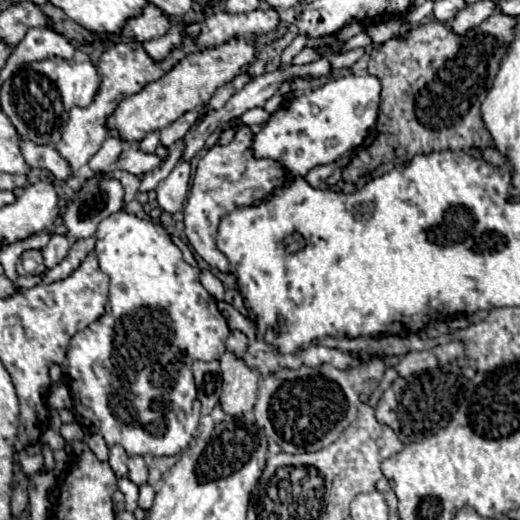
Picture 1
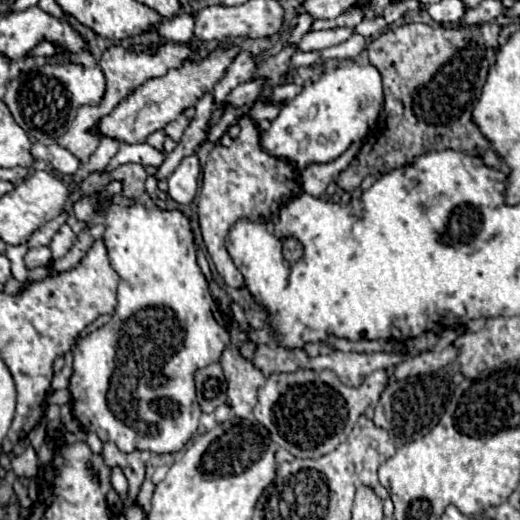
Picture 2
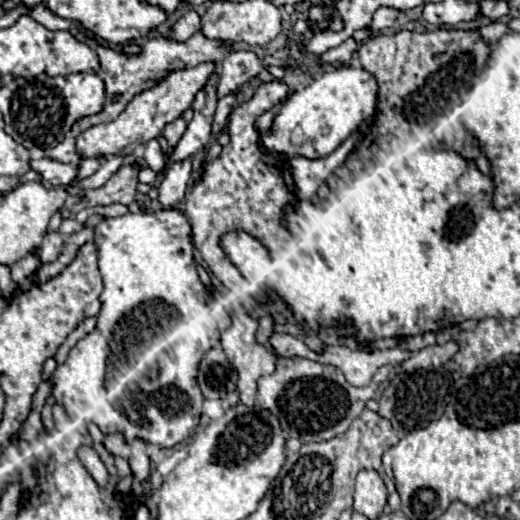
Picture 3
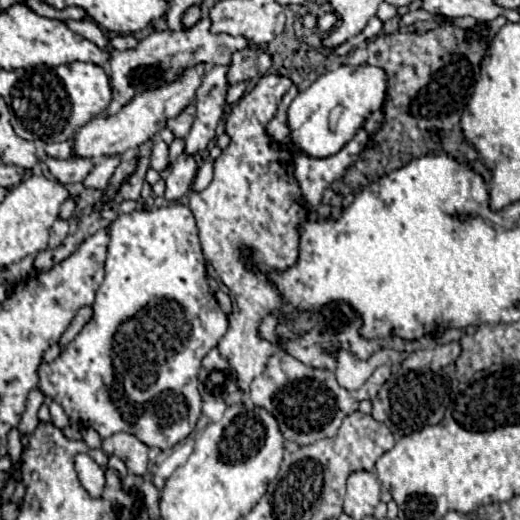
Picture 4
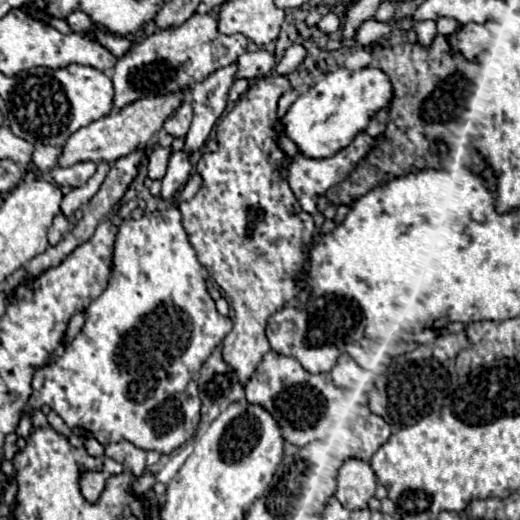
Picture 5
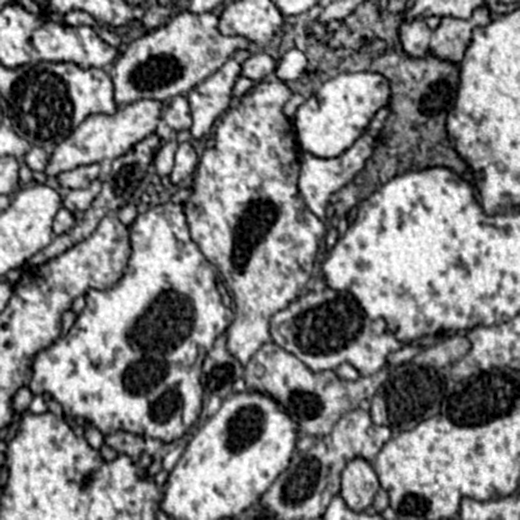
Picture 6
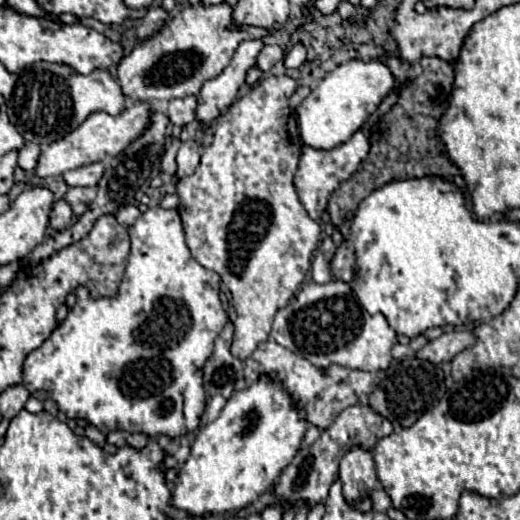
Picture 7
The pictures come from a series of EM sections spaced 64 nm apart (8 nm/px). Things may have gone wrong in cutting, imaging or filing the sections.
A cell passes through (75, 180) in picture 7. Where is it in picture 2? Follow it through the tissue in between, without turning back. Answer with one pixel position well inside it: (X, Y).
(63, 161)

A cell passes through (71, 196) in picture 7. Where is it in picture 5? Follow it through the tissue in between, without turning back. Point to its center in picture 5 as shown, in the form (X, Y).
(80, 196)

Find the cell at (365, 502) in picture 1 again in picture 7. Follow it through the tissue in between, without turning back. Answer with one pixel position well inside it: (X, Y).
(358, 474)

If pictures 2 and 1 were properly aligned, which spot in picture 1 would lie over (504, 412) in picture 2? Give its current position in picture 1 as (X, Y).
(516, 409)

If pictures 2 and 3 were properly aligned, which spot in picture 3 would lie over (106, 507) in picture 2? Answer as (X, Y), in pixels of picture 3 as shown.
(108, 501)

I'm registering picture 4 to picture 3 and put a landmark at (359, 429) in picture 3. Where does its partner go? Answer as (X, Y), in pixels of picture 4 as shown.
(352, 434)

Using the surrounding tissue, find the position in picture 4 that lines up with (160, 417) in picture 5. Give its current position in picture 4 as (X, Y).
(161, 409)

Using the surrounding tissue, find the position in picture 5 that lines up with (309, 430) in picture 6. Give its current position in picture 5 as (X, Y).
(302, 431)

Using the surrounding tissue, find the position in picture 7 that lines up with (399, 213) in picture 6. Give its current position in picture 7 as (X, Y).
(395, 213)

